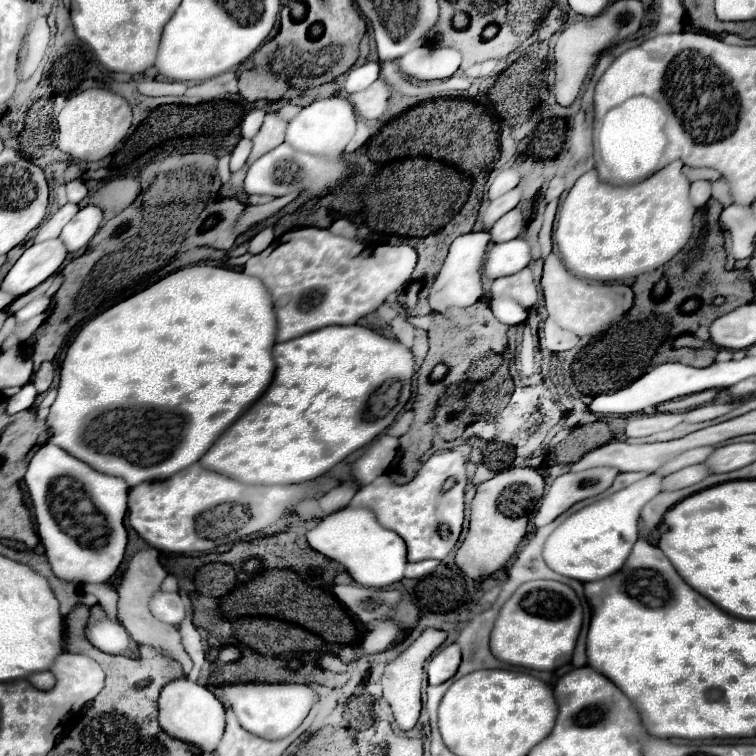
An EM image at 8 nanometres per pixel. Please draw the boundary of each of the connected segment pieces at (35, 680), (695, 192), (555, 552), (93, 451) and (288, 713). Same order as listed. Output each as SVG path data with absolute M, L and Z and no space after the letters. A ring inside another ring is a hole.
M38 672L38 674L30 676L28 682L30 682L32 686L40 688L40 690L52 690L54 684L56 684L56 678L54 678L52 672Z
M698 180L698 182L692 182L692 188L690 188L690 198L694 202L694 206L704 206L712 196L712 182L710 180Z
M648 474L646 478L634 482L632 486L602 498L590 506L584 506L576 514L568 516L546 540L544 544L544 560L546 564L568 578L580 580L580 582L596 582L612 576L618 572L634 542L638 540L638 516L646 502L650 502L656 494L662 492L662 480L664 474Z
M194 264L194 266L186 266L178 272L172 272L166 278L162 278L160 282L152 284L150 288L118 302L116 306L108 308L100 316L92 318L76 334L76 338L70 344L66 358L62 362L56 402L50 406L50 414L46 418L50 442L64 448L74 458L90 464L96 472L122 478L130 488L134 488L142 482L170 478L176 472L198 462L204 456L204 452L208 452L208 448L222 436L224 428L234 424L266 392L266 388L272 384L274 370L276 370L274 356L272 356L272 348L276 344L274 340L276 340L274 302L272 302L270 292L266 290L266 286L258 278L248 276L244 272L238 272L238 270L232 270L232 268L218 268L218 266L208 266L208 264ZM110 412L116 412L116 416L120 414L120 420L116 418L116 424L112 424L112 420L108 420L104 424L96 424L96 420L100 420L100 416L110 414Z
M226 684L220 686L220 690L234 710L240 726L266 740L290 736L304 722L316 702L316 692L304 684Z

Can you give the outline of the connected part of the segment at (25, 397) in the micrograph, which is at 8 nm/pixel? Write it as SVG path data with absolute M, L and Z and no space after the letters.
M26 384L26 386L20 388L18 394L14 394L12 398L8 398L8 402L6 402L6 410L12 410L12 402L34 402L36 396L38 396L38 392L36 392L34 384Z

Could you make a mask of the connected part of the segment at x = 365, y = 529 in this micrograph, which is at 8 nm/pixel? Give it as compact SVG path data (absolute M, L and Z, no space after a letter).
M344 508L326 516L318 526L308 532L308 544L326 558L340 562L350 572L350 576L362 586L384 588L394 582L400 582L408 564L404 540L400 540L396 532L382 528L376 522L374 514L366 508Z

